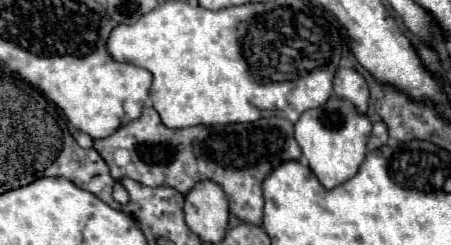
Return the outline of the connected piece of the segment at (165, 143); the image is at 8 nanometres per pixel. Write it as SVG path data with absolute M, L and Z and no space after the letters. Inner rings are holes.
M144 107L142 117L118 127L110 137L94 139L94 149L106 161L116 181L128 177L138 183L158 187L168 185L186 195L196 183L208 179L214 181L228 197L230 211L246 223L262 225L262 181L282 163L298 161L302 151L294 139L294 123L282 117L260 119L246 125L226 127L190 127L190 129L168 129L162 125L154 107ZM118 149L128 151L128 163L118 165L114 153Z

